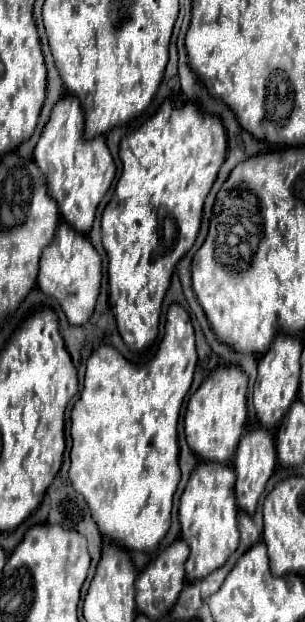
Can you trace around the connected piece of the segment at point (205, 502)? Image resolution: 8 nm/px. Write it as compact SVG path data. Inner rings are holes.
M201 461L191 473L187 487L179 499L179 521L181 521L181 537L191 547L191 555L185 563L187 579L203 579L229 559L229 555L239 545L239 529L237 529L237 505L233 497L233 467L221 463Z

